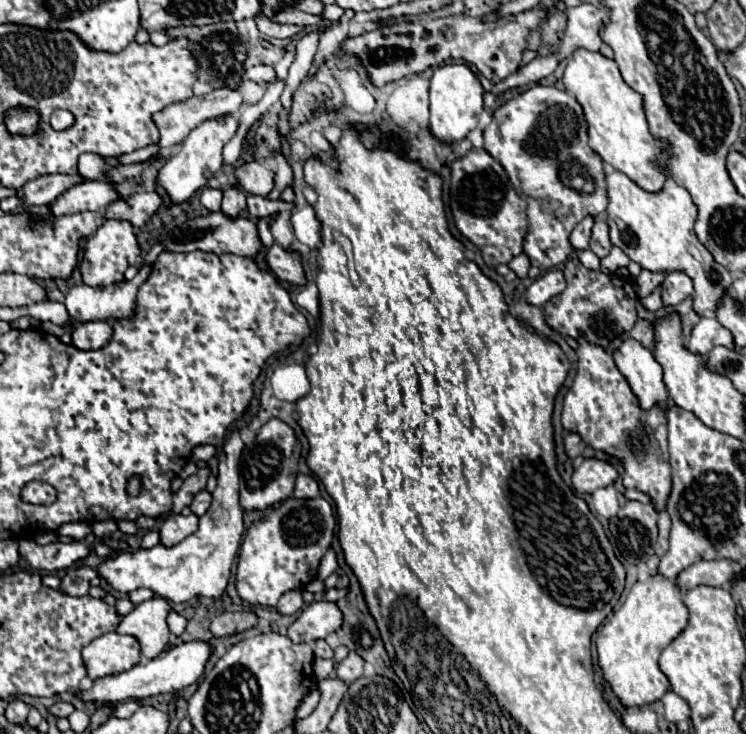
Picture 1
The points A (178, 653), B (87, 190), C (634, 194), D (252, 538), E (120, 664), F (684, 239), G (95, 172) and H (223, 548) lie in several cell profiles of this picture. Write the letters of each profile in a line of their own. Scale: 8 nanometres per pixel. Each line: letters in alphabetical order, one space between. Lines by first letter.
A
B
C F
D
E
G
H

